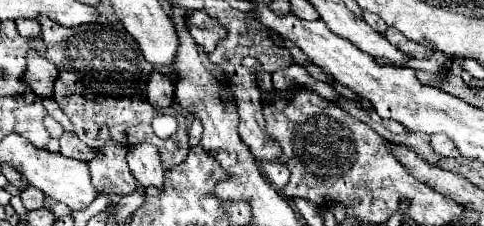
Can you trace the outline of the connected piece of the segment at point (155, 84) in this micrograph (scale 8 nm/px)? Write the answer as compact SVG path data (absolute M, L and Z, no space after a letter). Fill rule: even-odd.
M154 71L146 81L146 97L156 109L166 109L174 101L174 83L170 77Z

